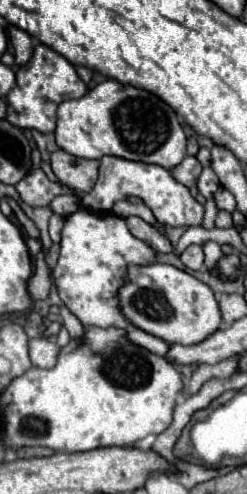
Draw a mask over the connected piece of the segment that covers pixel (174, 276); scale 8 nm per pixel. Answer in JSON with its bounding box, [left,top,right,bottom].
[117,261,221,345]

